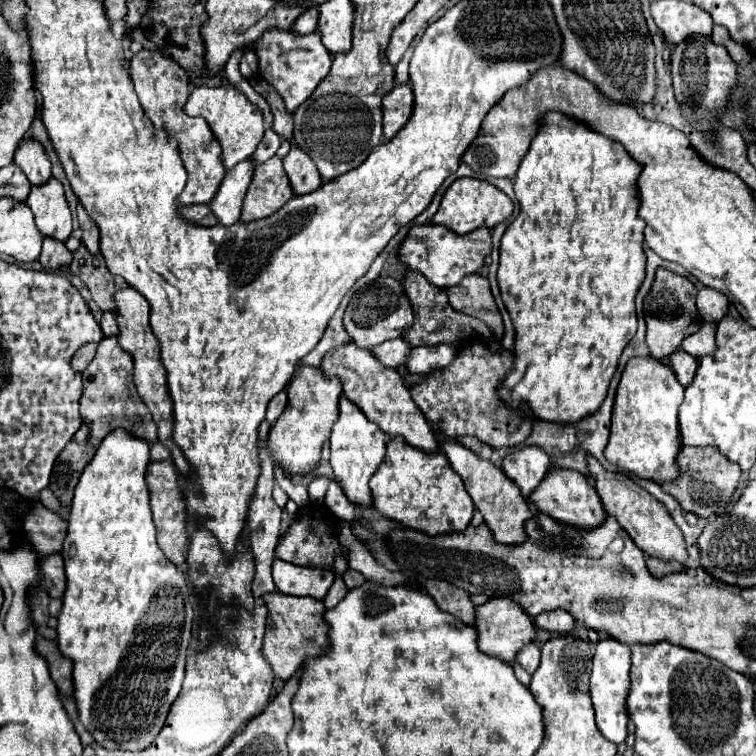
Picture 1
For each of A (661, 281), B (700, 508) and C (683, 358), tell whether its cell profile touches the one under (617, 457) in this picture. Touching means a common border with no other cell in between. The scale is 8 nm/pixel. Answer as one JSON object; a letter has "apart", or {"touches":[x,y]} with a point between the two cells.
{"A":{"touches":[656,358]},"B":{"touches":[678,467]},"C":{"touches":[675,375]}}

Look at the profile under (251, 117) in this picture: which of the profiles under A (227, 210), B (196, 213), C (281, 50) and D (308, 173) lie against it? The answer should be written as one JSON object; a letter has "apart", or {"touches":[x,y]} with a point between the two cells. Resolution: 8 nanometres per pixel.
{"A":{"touches":[237,163]},"B":"apart","C":"apart","D":"apart"}

